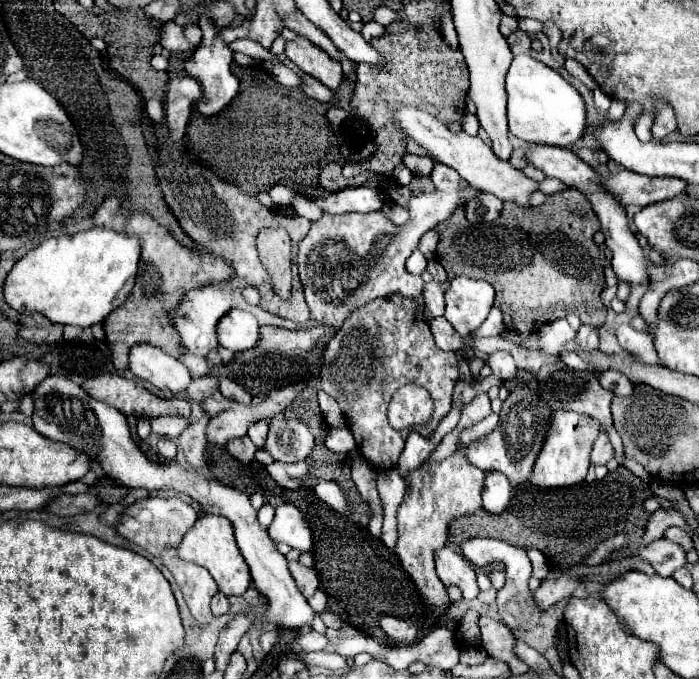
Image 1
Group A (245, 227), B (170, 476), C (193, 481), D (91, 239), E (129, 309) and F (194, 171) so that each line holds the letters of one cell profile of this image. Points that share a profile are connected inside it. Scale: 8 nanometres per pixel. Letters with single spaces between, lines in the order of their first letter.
A F
B C
D
E

